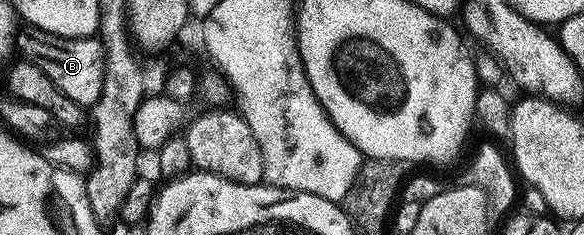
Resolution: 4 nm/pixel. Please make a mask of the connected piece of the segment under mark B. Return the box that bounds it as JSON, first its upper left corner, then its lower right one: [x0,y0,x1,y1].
[20,29,105,108]

